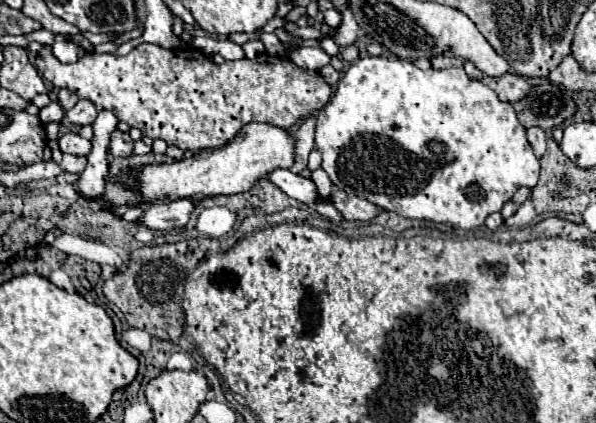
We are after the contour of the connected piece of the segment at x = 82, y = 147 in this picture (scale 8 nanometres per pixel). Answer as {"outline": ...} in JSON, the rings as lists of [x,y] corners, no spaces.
{"outline":[[[67,132],[65,136],[61,136],[59,146],[61,146],[61,152],[77,154],[77,156],[87,156],[91,152],[91,140],[85,140],[73,132]]]}

